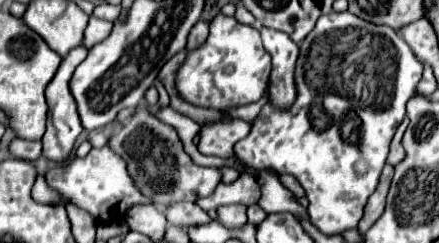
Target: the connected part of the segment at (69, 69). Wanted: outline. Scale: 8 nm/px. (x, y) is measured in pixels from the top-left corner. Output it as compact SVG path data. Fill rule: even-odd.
M79 46L77 50L73 50L69 56L63 58L55 78L49 82L47 86L47 104L49 104L49 114L47 114L47 132L43 134L41 142L43 142L43 156L55 160L55 162L63 162L69 158L75 138L83 132L83 126L79 122L79 114L77 114L77 106L73 102L73 96L69 92L69 78L73 76L73 70L79 66L79 62L87 56L87 48Z

